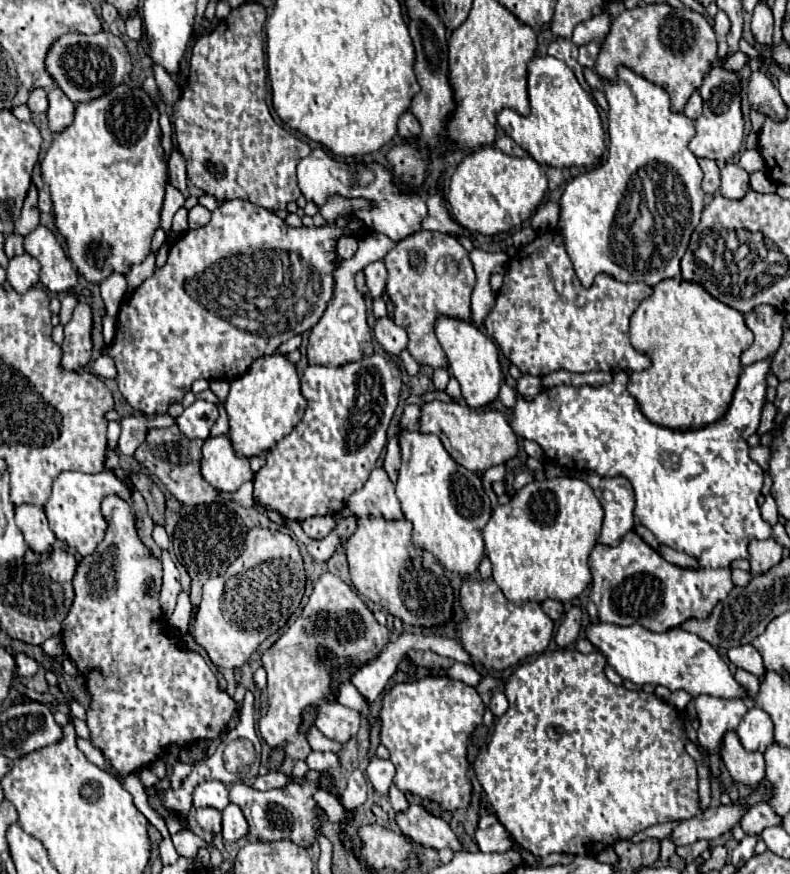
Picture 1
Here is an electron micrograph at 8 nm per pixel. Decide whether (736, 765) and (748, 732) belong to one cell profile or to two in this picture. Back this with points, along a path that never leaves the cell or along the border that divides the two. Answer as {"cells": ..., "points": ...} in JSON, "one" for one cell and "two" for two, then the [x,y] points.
{"cells":"two","points":[[736,730],[737,735],[739,736],[741,743],[743,744],[743,747],[745,747],[747,751],[764,752]]}

